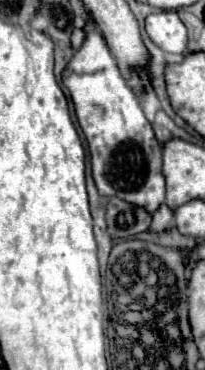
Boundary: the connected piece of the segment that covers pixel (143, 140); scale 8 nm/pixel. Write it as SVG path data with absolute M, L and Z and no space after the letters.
M89 18L85 40L63 70L63 84L67 86L77 122L87 138L91 154L91 172L97 192L103 196L117 196L149 212L155 212L165 202L165 178L161 174L161 148L147 122L135 92L121 78L115 58L111 56L101 30Z

